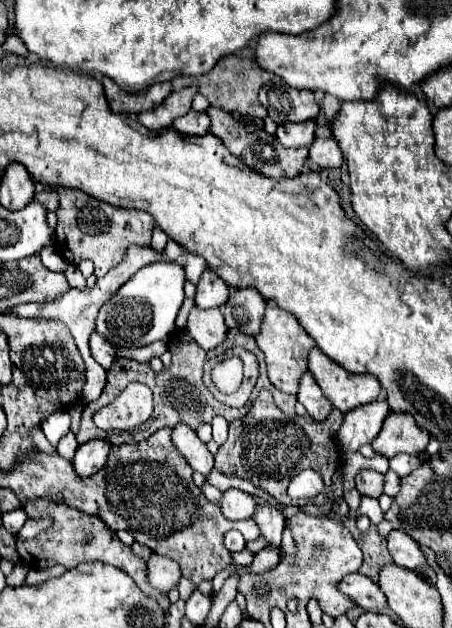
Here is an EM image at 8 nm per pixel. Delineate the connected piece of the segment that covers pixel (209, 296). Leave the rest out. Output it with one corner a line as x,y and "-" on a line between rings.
207,268
197,284
195,304
199,308
219,308
221,304
225,304
227,298
229,298
229,286
213,270

